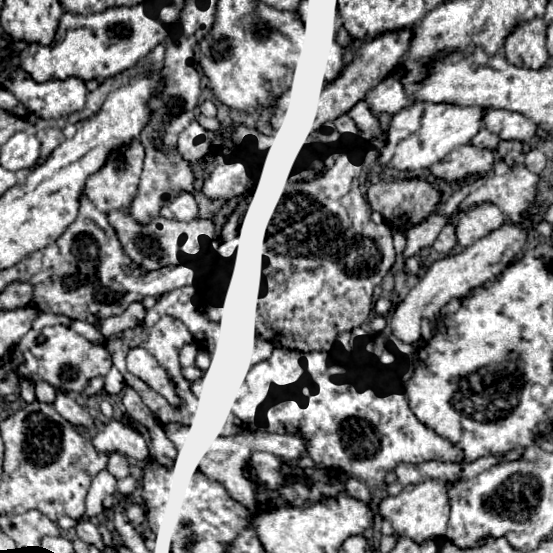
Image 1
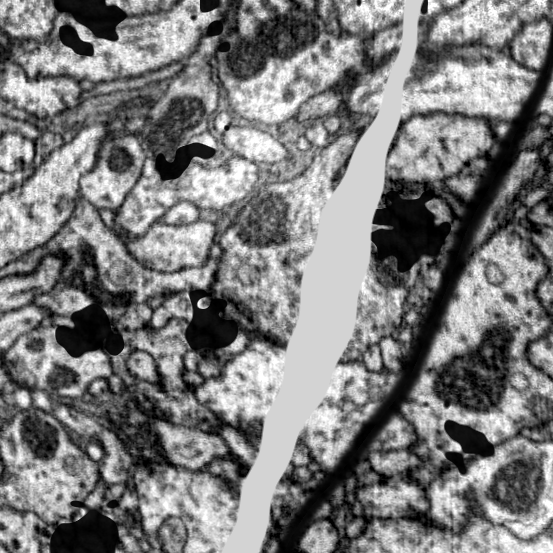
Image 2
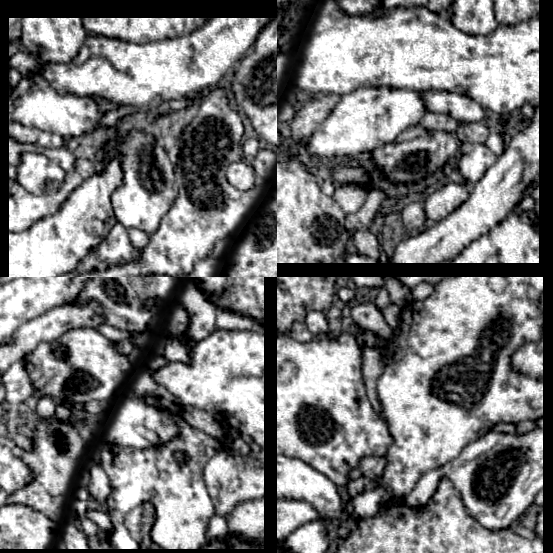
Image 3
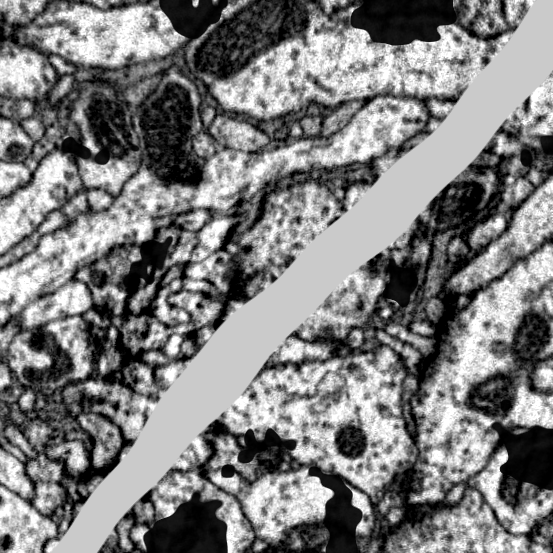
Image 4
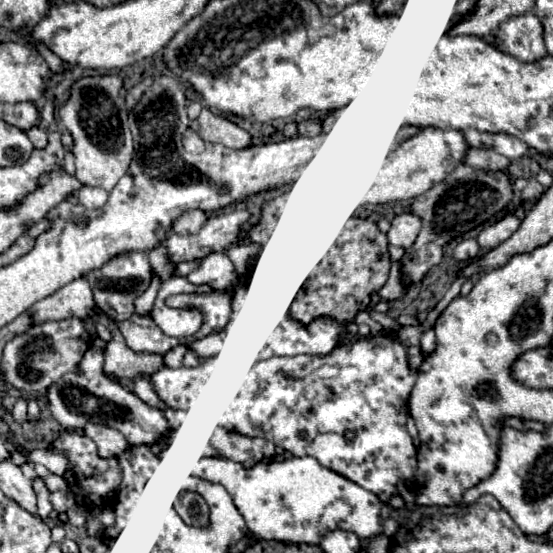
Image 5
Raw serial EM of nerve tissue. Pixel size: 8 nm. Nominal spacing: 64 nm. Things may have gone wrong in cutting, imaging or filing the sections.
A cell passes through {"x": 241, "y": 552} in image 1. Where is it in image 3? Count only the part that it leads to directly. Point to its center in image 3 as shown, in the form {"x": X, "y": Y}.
{"x": 218, "y": 529}

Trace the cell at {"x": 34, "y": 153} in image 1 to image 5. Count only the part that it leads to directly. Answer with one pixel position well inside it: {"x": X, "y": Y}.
{"x": 8, "y": 146}

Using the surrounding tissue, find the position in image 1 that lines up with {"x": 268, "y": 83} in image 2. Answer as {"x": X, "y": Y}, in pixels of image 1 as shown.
{"x": 242, "y": 72}

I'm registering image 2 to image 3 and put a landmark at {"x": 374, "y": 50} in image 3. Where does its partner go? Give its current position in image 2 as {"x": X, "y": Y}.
{"x": 429, "y": 80}

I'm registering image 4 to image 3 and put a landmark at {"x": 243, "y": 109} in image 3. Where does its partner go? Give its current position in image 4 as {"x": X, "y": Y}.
{"x": 204, "y": 77}

